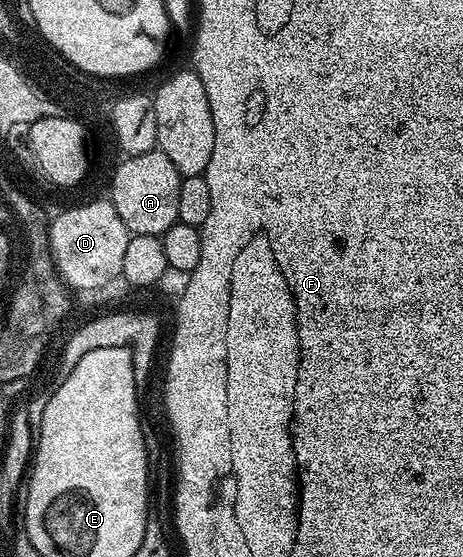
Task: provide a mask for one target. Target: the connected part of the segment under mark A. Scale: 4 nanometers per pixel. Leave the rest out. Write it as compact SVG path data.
M159 150L144 152L133 160L124 160L124 169L114 167L108 199L112 200L123 226L134 236L162 236L172 224L178 223L179 186L183 177L171 166L171 158Z

